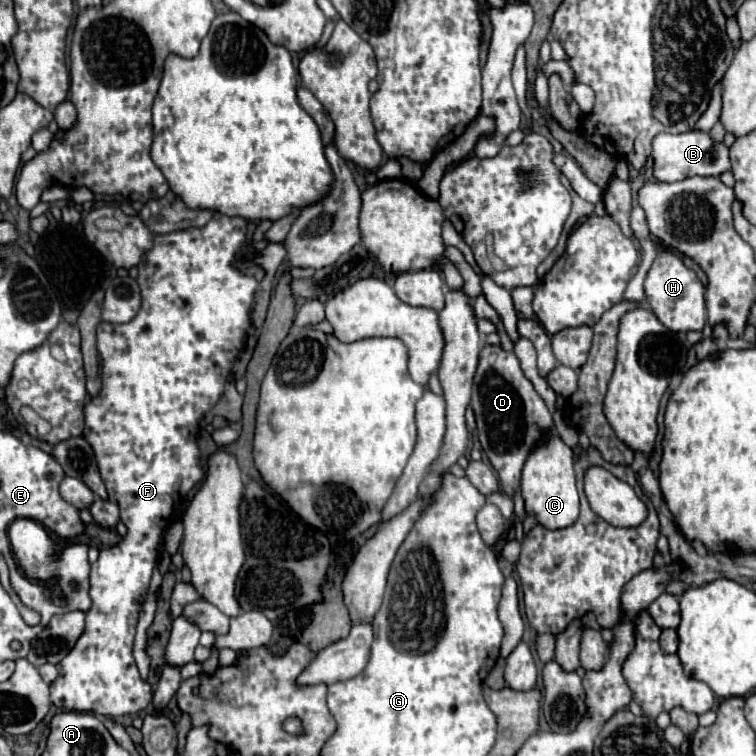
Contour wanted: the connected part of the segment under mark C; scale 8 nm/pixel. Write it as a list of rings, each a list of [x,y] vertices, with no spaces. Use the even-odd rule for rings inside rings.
[[[550,435],[546,443],[538,445],[524,469],[522,469],[522,499],[526,503],[526,515],[532,515],[542,527],[546,529],[564,529],[578,519],[578,491],[576,491],[576,477],[574,477],[574,463],[572,463],[572,449],[562,443],[558,435]]]

